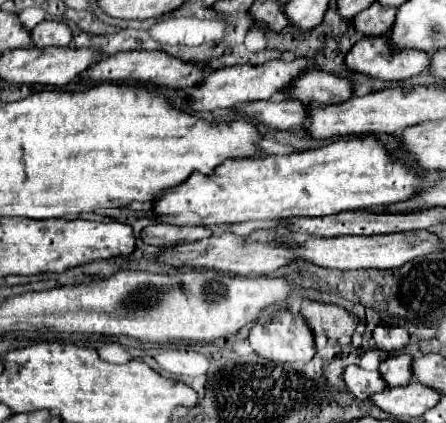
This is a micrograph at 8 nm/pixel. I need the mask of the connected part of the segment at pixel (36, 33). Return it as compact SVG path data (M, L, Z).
M41 21L31 31L31 39L35 47L69 47L71 29L61 21Z

